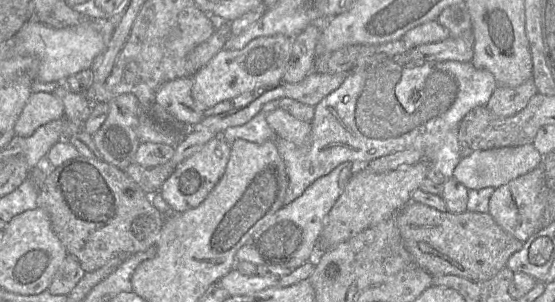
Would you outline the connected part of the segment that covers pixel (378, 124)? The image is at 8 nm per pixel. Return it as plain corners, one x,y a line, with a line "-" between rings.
370,55
361,58
344,82
314,106
311,137
306,147
299,148
289,141
276,138
266,121
267,115
260,112
241,126
227,128
221,136
229,144
237,139
257,144
275,141
285,163
289,181
284,205
301,196
315,180
327,175
344,162
366,165
375,159
404,149
420,151
423,160
428,163
427,178
443,185
453,177
453,171
462,159
458,142
460,122
474,108
486,106
498,84
491,72
476,68
471,61
425,62
421,67
411,69
399,65
392,57

